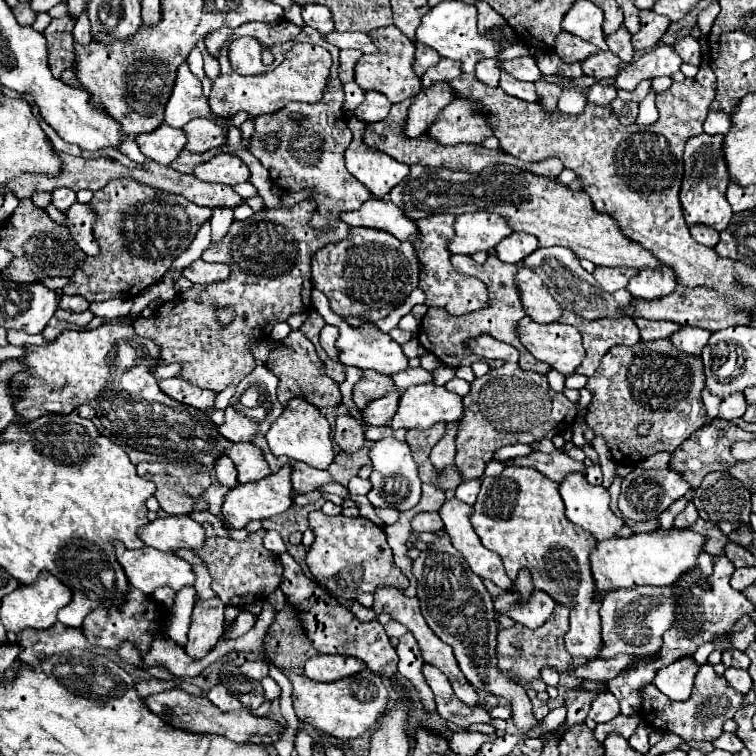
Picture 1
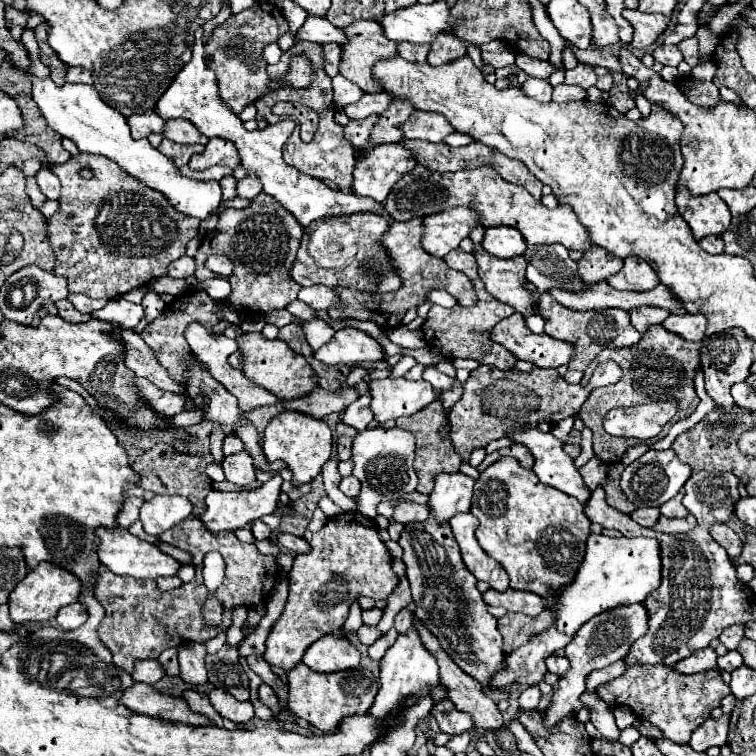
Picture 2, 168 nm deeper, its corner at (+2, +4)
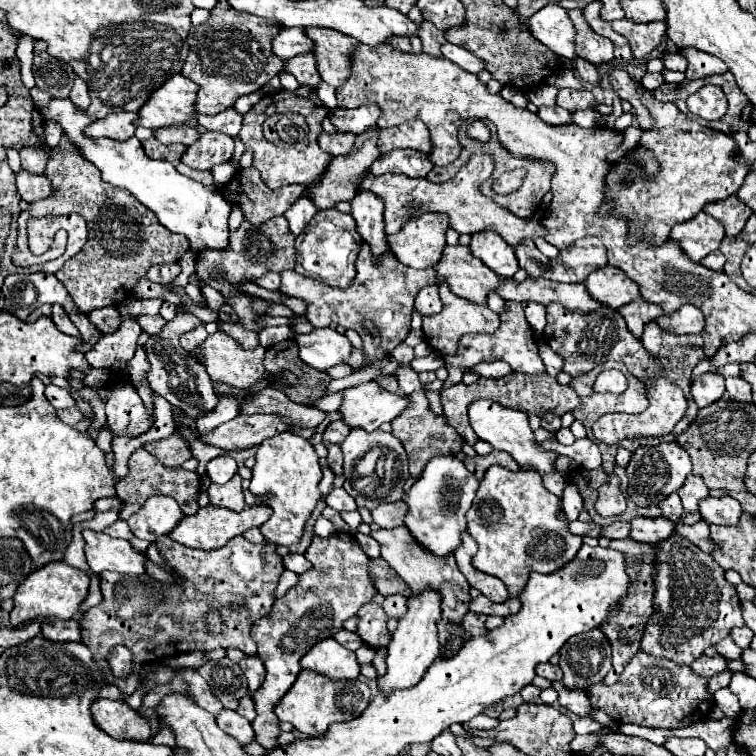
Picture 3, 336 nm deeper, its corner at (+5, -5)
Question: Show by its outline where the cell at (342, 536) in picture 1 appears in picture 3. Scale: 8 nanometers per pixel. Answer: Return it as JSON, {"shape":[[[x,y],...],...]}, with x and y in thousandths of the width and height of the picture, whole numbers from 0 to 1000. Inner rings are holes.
{"shape":[[[442,705],[431,713],[415,710],[402,737],[413,745],[413,753],[397,761],[392,776],[381,779],[376,790],[362,795],[357,813],[341,819],[331,837],[341,853],[341,869],[352,882],[352,901],[341,914],[333,917],[339,935],[339,951],[333,954],[333,962],[339,970],[339,980],[354,993],[368,988],[365,975],[370,972],[362,935],[392,901],[399,885],[399,866],[405,866],[429,843],[439,843],[444,835],[450,835],[452,824],[468,816],[474,806],[489,798],[497,787],[497,776],[487,763],[489,739],[466,708]]]}

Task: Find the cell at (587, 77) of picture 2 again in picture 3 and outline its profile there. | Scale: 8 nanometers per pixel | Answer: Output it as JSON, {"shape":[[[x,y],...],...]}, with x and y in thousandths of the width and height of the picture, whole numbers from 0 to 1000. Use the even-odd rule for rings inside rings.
{"shape":[[[741,118],[735,126],[735,139],[759,149],[759,147],[772,147],[780,144],[786,136],[786,126],[783,120],[757,120],[757,118]]]}

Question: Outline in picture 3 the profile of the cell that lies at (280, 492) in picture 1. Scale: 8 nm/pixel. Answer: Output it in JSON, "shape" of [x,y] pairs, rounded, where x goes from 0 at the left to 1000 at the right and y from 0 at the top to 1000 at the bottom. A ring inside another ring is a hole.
{"shape":[[[333,668],[333,671],[325,671],[323,676],[317,679],[310,679],[304,673],[294,673],[294,671],[270,671],[265,673],[259,681],[254,684],[241,684],[241,692],[235,692],[235,697],[230,697],[230,702],[222,708],[225,713],[230,713],[233,718],[238,721],[246,721],[246,724],[257,724],[257,726],[272,726],[272,729],[280,729],[280,726],[291,726],[296,724],[307,710],[312,708],[320,708],[325,700],[331,697],[344,697],[347,692],[352,692],[352,687],[357,684],[357,671],[352,668]]]}

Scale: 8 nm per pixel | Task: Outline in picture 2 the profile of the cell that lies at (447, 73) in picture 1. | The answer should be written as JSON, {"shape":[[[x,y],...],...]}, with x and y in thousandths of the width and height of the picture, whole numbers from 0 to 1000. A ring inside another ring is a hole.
{"shape":[[[581,45],[578,53],[570,61],[570,69],[565,74],[565,82],[570,87],[586,87],[594,82],[602,82],[618,71],[615,58],[597,45]]]}

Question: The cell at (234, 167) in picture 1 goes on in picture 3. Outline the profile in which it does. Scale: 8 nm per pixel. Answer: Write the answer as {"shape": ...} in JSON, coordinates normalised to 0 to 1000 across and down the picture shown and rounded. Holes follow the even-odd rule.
{"shape":[[[286,173],[270,176],[257,192],[251,192],[243,205],[241,216],[257,221],[257,224],[280,224],[283,218],[304,213],[310,202],[310,187],[307,181]]]}

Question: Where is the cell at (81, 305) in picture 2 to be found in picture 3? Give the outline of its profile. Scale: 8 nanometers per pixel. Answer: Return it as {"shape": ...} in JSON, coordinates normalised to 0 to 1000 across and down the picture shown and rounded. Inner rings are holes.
{"shape":[[[135,406],[130,411],[122,411],[116,417],[116,422],[135,438],[135,440],[151,440],[156,438],[159,427],[161,427],[161,417],[156,411],[156,406]]]}

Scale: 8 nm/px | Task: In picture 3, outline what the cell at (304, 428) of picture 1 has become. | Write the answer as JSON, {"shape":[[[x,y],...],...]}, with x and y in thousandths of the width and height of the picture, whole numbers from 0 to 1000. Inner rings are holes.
{"shape":[[[368,573],[341,589],[336,628],[331,634],[331,652],[347,657],[347,668],[360,671],[360,684],[344,697],[347,708],[365,721],[389,721],[399,713],[402,694],[410,687],[418,665],[426,660],[421,639],[426,623],[421,615],[421,602],[413,589],[392,573]]]}

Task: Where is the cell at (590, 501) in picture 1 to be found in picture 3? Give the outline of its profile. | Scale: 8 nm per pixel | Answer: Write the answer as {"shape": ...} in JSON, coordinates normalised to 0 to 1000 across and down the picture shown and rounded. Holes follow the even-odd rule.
{"shape":[[[632,528],[619,536],[619,552],[622,552],[622,565],[627,567],[632,581],[648,586],[653,594],[664,594],[675,599],[685,610],[685,615],[701,615],[704,620],[712,620],[714,626],[733,623],[733,602],[728,602],[709,586],[706,573],[698,562],[696,546],[664,538],[661,533],[648,530],[648,528]]]}

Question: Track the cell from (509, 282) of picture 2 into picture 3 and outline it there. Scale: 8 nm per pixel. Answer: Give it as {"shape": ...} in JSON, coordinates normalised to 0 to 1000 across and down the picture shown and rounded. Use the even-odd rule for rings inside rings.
{"shape":[[[590,324],[574,356],[579,374],[590,374],[601,390],[635,403],[640,403],[643,390],[661,377],[661,366],[622,337],[622,329],[614,324]]]}

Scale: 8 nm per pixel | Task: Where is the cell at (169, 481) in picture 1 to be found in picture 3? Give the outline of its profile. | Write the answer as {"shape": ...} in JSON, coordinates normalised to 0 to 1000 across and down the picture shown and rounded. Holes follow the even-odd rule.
{"shape":[[[193,594],[177,597],[172,602],[169,618],[172,618],[169,631],[153,639],[153,655],[156,655],[159,663],[188,668],[201,655],[225,655],[225,657],[230,657],[235,663],[243,681],[257,681],[262,676],[259,660],[262,660],[262,652],[265,652],[265,631],[257,623],[246,623],[241,618],[230,618],[230,620],[217,618]]]}

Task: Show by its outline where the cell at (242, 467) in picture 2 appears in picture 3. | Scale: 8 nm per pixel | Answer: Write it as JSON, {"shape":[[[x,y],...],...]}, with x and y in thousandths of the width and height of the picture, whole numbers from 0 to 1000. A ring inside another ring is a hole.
{"shape":[[[310,628],[302,639],[296,642],[278,642],[272,647],[275,652],[275,660],[278,660],[278,668],[283,671],[296,671],[296,673],[304,673],[304,676],[320,676],[325,671],[323,665],[323,652],[320,652],[320,634],[317,628]]]}

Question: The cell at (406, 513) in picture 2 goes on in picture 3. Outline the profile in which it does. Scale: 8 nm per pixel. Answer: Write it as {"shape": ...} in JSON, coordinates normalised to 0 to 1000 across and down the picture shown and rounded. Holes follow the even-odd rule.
{"shape":[[[526,663],[526,665],[508,665],[508,668],[500,668],[495,676],[489,676],[492,681],[492,689],[505,697],[505,700],[519,700],[519,697],[526,697],[526,694],[534,694],[534,681],[537,681],[540,671],[534,663]]]}

